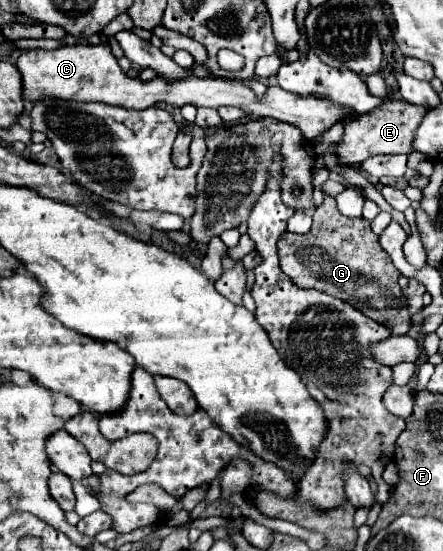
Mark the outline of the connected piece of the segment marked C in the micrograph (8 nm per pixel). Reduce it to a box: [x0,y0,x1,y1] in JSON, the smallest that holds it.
[17,43,147,105]

